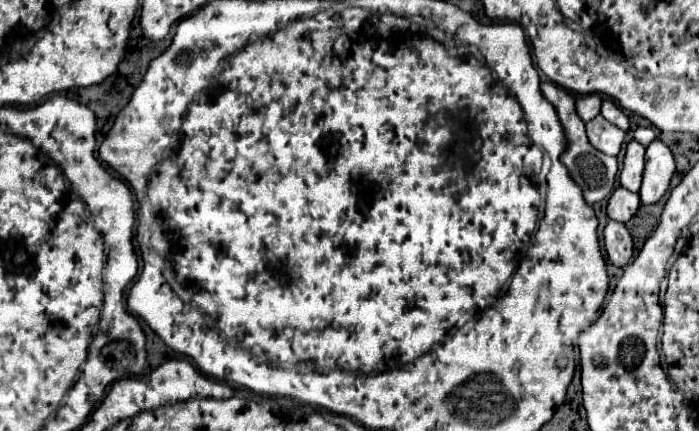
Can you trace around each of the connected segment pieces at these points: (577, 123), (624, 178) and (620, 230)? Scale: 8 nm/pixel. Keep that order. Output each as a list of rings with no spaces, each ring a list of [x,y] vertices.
[[[540,83],[540,89],[542,89],[542,95],[554,105],[556,113],[558,113],[558,119],[564,127],[564,135],[566,135],[566,151],[560,155],[560,161],[562,165],[568,169],[570,177],[576,181],[576,185],[582,189],[584,193],[584,199],[588,205],[594,205],[598,201],[602,201],[604,197],[608,197],[612,191],[614,191],[614,181],[616,181],[616,171],[618,171],[618,161],[616,157],[608,157],[600,151],[596,151],[590,143],[588,143],[588,137],[586,137],[586,129],[584,129],[584,121],[576,115],[576,109],[574,109],[574,97],[554,85],[554,83]]]
[[[630,141],[626,145],[626,155],[620,171],[620,185],[632,193],[640,189],[642,171],[644,171],[644,147],[638,141]]]
[[[608,221],[608,225],[604,227],[604,249],[606,249],[608,261],[614,267],[624,267],[630,261],[634,245],[624,223]]]

